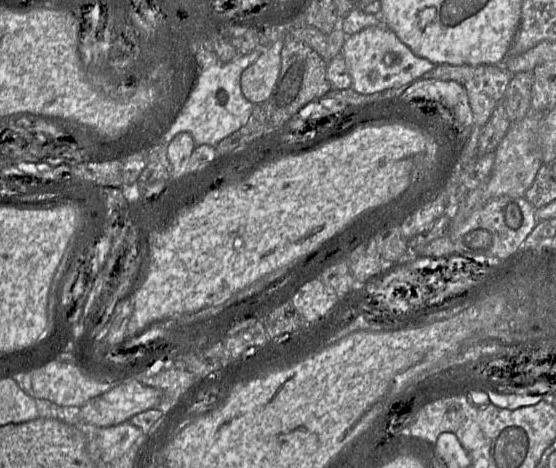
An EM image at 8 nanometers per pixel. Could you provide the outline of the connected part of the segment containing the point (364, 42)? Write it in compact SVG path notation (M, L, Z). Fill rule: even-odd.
M370 26L351 36L346 36L341 54L352 77L351 88L361 94L372 94L401 87L420 79L425 73L436 67L429 60L416 56L386 26Z

